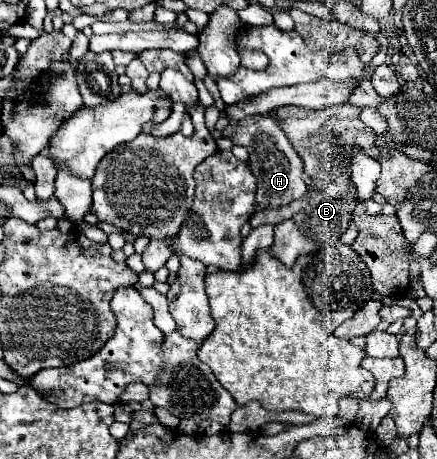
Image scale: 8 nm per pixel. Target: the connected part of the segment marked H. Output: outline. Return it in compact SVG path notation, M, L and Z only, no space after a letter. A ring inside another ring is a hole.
M253 116L238 123L230 138L234 145L241 144L249 150L249 166L257 178L257 204L261 206L285 206L307 192L303 182L303 160L289 146L289 138L283 134L277 120L271 116Z

